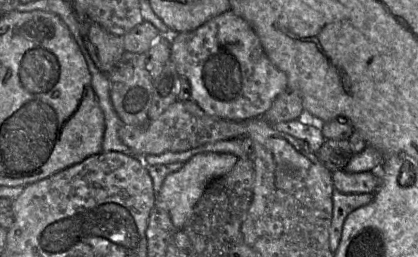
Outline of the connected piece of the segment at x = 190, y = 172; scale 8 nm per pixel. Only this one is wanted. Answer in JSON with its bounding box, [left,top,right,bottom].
[156,153,238,230]

